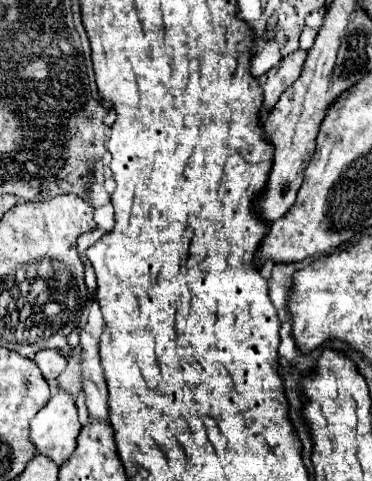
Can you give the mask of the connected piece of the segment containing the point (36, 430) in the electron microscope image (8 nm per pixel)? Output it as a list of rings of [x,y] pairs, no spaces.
[[[56,392],[48,404],[34,416],[30,422],[30,440],[36,446],[36,452],[42,456],[48,456],[54,464],[62,464],[72,456],[76,450],[76,438],[80,434],[80,422],[78,422],[78,412],[74,404],[74,396],[68,392]]]

